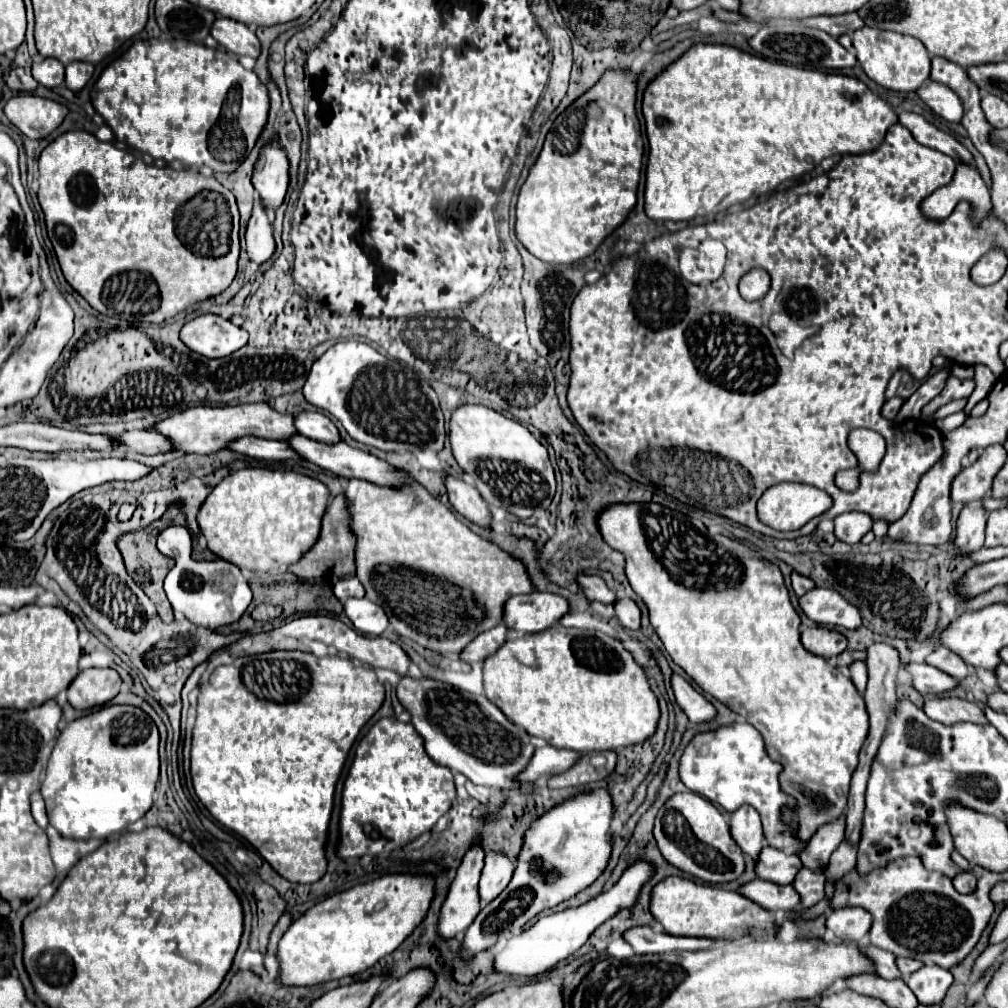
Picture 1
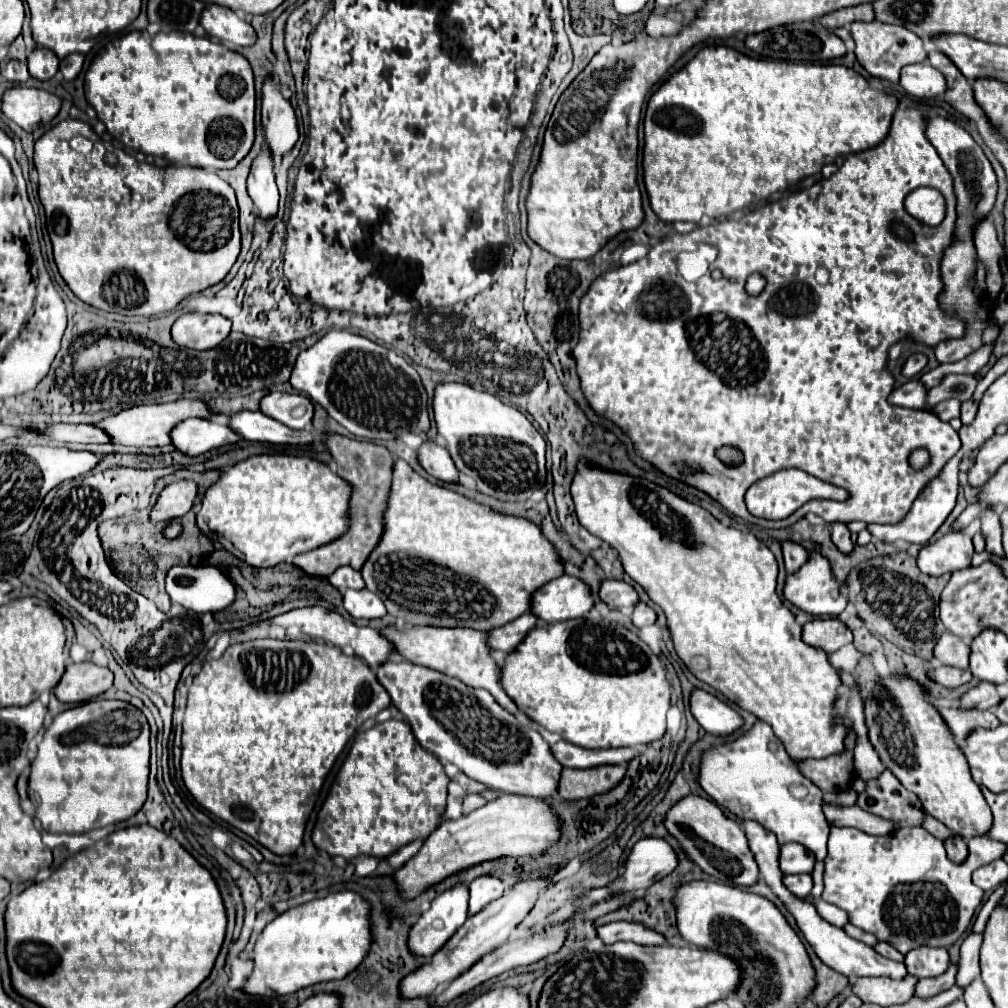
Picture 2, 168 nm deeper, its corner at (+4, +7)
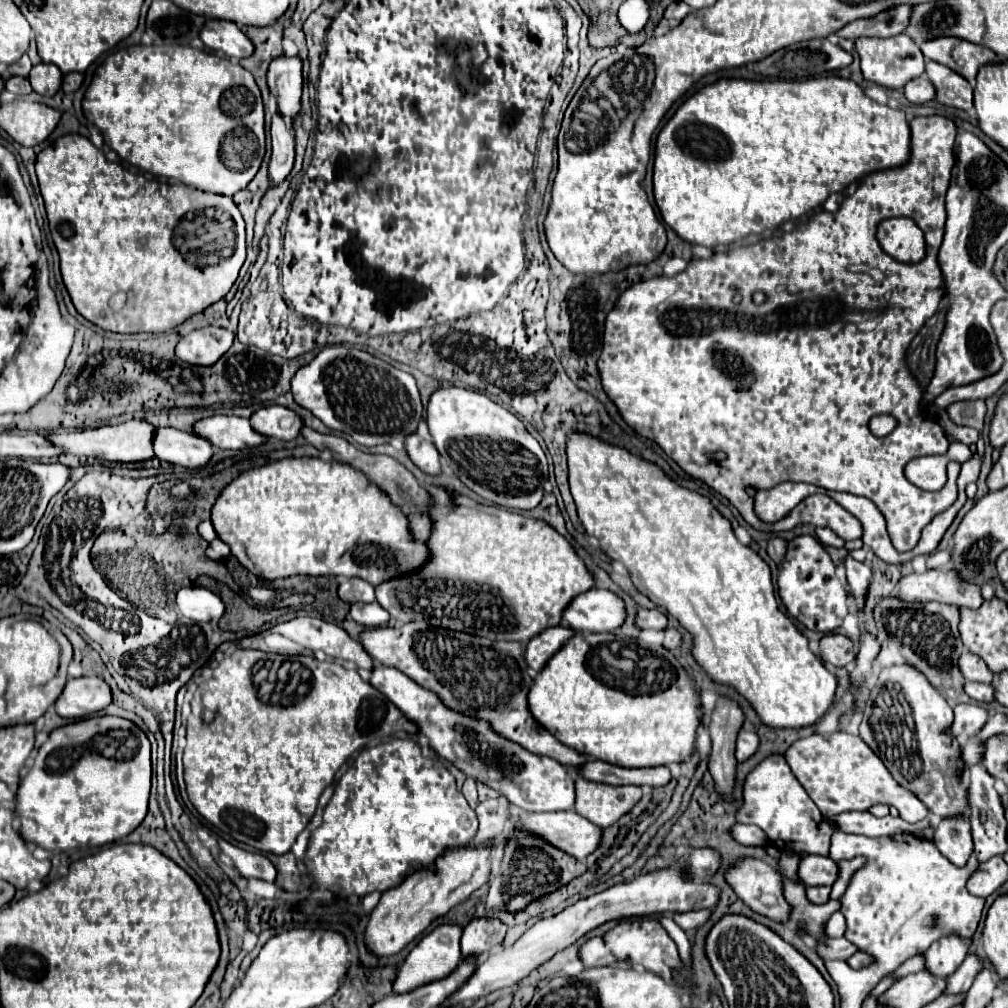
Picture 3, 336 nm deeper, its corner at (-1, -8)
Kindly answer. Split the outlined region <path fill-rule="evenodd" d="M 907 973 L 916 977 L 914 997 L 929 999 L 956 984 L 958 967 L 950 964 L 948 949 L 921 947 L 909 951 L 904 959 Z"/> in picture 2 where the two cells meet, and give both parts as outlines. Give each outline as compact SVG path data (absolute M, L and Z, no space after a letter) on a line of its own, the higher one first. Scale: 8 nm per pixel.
M921 947L909 951L904 959L907 973L916 980L934 978L946 972L950 966L948 949L941 947Z
M950 964L940 976L934 978L924 978L918 980L914 987L914 997L920 999L929 999L936 994L940 994L952 988L956 984L956 975L958 967Z

